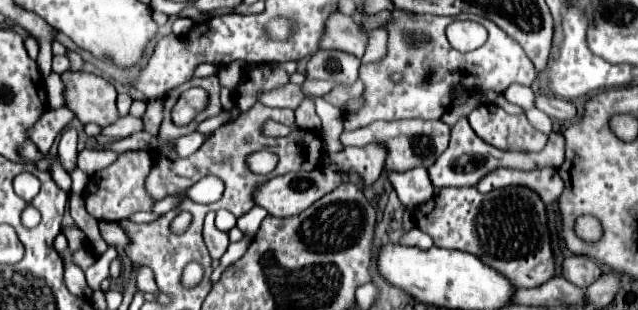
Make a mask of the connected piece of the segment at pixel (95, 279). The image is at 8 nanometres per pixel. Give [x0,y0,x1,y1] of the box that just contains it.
[85,249,117,291]

